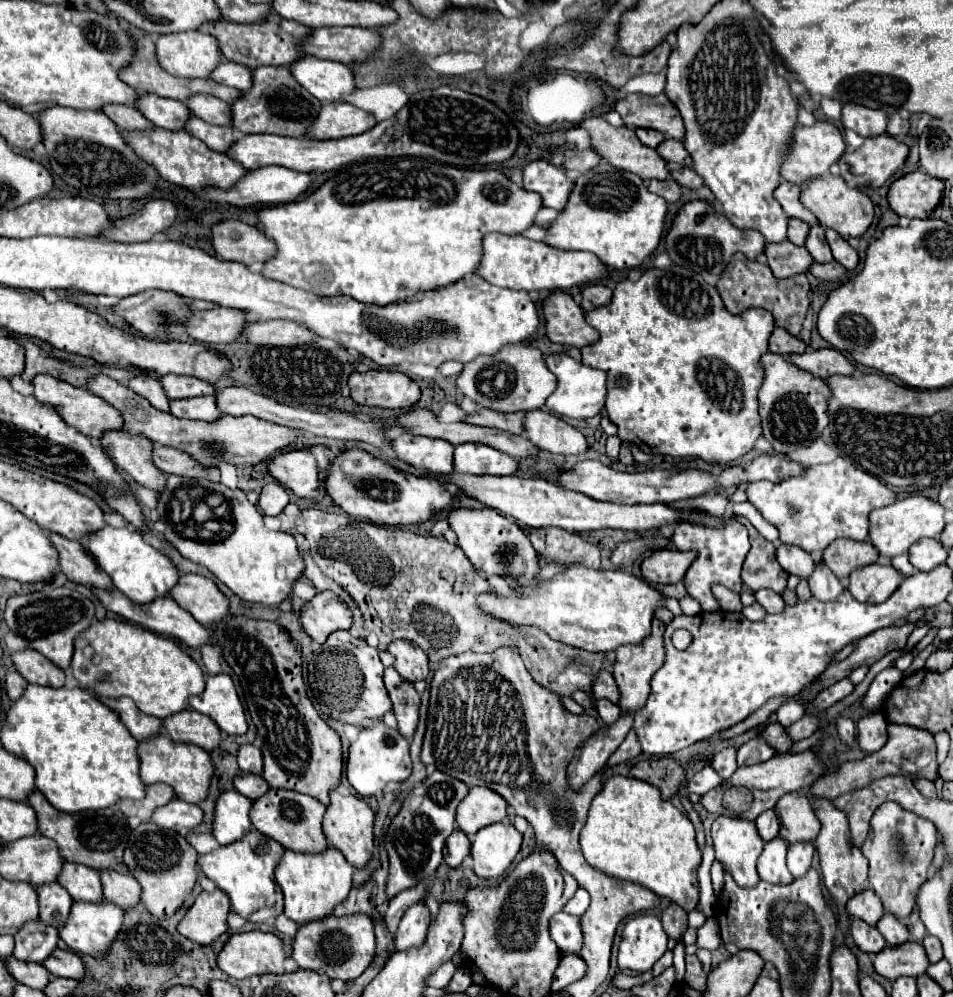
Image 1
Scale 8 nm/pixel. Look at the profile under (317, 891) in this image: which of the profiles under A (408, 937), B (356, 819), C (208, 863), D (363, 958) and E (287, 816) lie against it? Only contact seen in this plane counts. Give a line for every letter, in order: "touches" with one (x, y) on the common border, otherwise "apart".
A: apart
B: touches (343, 856)
C: touches (278, 884)
D: touches (315, 920)
E: touches (307, 853)

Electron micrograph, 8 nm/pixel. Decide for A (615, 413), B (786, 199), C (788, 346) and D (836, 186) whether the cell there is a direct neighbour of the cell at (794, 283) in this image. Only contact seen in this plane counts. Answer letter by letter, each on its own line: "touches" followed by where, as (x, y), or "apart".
A: touches (747, 309)
B: apart
C: touches (787, 330)
D: apart

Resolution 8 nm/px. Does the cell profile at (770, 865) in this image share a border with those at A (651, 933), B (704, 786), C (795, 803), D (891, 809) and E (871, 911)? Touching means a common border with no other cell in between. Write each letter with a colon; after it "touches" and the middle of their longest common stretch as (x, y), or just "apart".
A: apart
B: apart
C: touches (783, 839)
D: apart
E: apart

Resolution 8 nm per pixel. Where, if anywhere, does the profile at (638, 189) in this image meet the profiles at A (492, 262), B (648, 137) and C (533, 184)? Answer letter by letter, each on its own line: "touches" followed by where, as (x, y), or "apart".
A: touches (578, 250)
B: apart
C: touches (569, 195)

